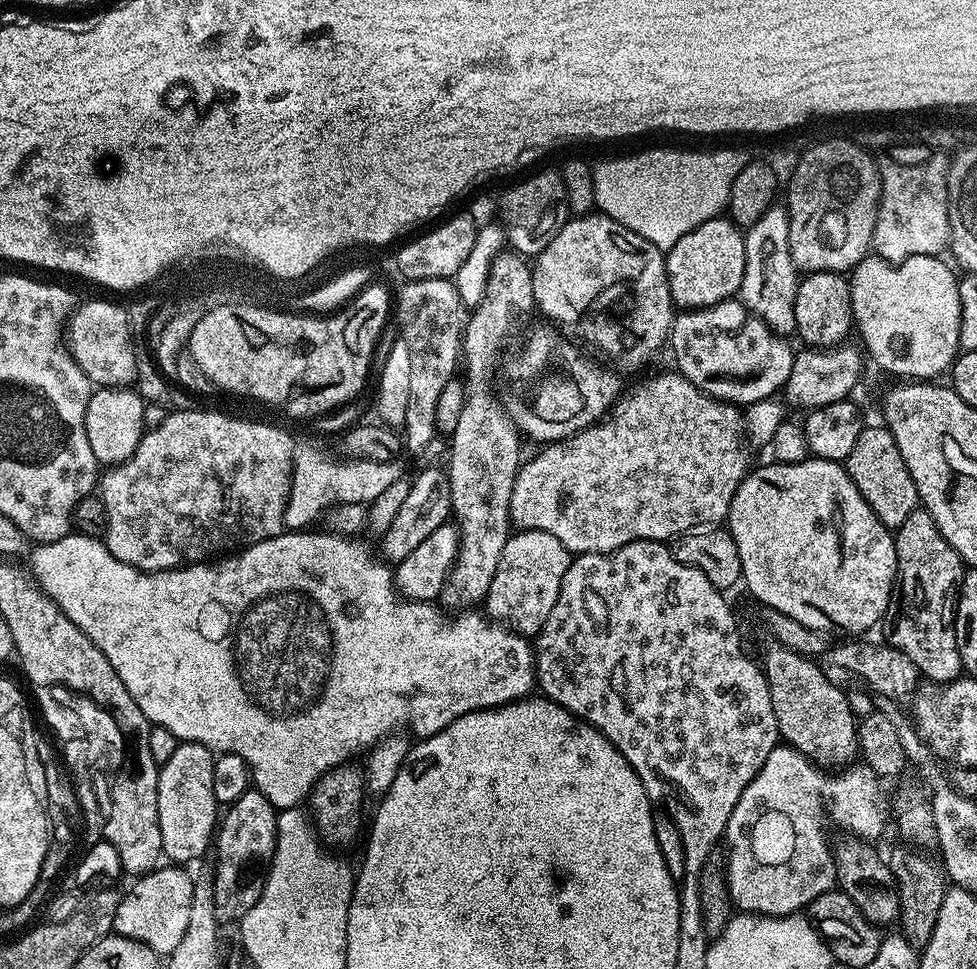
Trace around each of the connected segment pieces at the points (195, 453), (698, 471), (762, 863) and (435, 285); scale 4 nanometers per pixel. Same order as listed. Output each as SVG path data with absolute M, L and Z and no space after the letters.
M192 408L189 412L176 412L176 410L169 411L167 418L157 428L149 428L145 431L143 438L138 442L138 450L134 450L134 454L126 462L109 467L108 472L99 477L98 480L98 495L100 500L106 506L106 518L108 519L108 525L104 531L102 537L105 544L108 545L110 554L114 554L114 558L118 558L122 562L126 562L130 566L139 568L141 572L166 572L171 568L179 568L181 566L187 566L189 564L199 564L201 562L211 561L213 558L223 557L225 554L236 554L245 548L254 546L258 542L263 540L269 540L275 536L280 535L285 531L284 527L284 511L288 505L288 490L292 485L292 454L294 451L294 443L292 444L292 436L284 428L275 428L272 424L259 424L256 420L239 420L236 416L227 416L224 412L199 412L198 409Z
M675 370L664 372L661 376L652 376L644 380L629 396L611 405L610 411L599 422L566 436L563 440L549 443L532 461L521 463L520 473L516 475L514 490L510 498L511 523L517 529L542 530L546 534L554 534L566 546L569 553L583 554L585 552L613 552L635 540L671 541L679 538L701 526L720 526L727 521L730 502L734 494L750 471L748 465L748 444L746 439L746 425L741 409L727 400L715 400L706 395L698 386L691 384L684 376Z
M778 746L770 750L770 758L762 762L762 770L742 790L724 831L723 843L728 844L729 896L741 913L791 916L807 909L814 898L837 887L836 858L824 833L824 816L844 834L864 842L876 842L883 834L881 777L867 764L856 763L831 776L834 775L831 771L813 763L794 747Z
M426 278L425 280L410 280L403 285L400 297L394 300L394 316L400 319L399 335L406 342L406 350L410 350L410 398L406 406L406 418L402 425L402 444L412 452L424 452L432 444L432 439L438 436L436 430L436 411L438 397L442 394L442 386L457 375L456 364L462 360L462 345L464 342L464 326L466 309L452 280Z

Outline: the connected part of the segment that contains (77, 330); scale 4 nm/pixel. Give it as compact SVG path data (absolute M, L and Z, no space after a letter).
M108 300L81 303L66 325L66 343L74 362L88 375L93 385L122 388L136 378L136 346L132 342L132 325L127 307L119 308Z

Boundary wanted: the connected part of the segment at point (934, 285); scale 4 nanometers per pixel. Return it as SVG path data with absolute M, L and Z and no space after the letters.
M875 254L864 257L850 273L850 298L855 331L868 347L867 355L884 372L893 372L896 378L911 378L928 382L947 373L960 346L960 280L952 273L951 263L943 264L940 256L911 256L900 264L891 264Z

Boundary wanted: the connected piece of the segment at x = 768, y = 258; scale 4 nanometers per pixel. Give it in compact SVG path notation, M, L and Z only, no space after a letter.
M764 220L764 224L754 222L754 227L756 227L756 232L751 232L752 236L744 232L746 270L738 296L755 316L762 318L762 322L770 326L772 332L788 338L796 332L794 298L801 277L790 258L790 252L780 252L780 248L768 248L768 220Z

